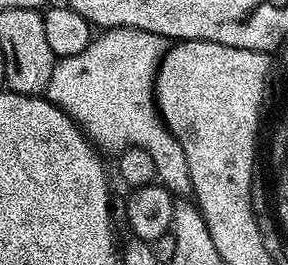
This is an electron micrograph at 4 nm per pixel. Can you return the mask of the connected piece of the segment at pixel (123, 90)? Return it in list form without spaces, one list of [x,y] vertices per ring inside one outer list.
[[[110,28],[102,31],[100,34],[94,35],[90,40],[87,50],[83,50],[83,54],[71,54],[71,58],[58,59],[57,65],[51,70],[51,82],[47,82],[44,95],[55,106],[59,106],[72,120],[79,125],[81,131],[85,134],[85,139],[93,145],[94,148],[102,153],[113,152],[112,154],[120,154],[126,152],[128,148],[142,148],[147,150],[147,154],[151,154],[151,159],[155,162],[155,170],[157,171],[157,180],[165,188],[169,189],[177,198],[189,198],[193,195],[193,186],[191,184],[191,170],[187,167],[187,154],[183,154],[183,146],[179,146],[179,142],[169,132],[169,128],[162,124],[161,117],[157,110],[157,102],[153,95],[153,84],[157,80],[157,71],[161,65],[161,60],[171,47],[170,41],[159,34],[151,34],[147,30],[135,30],[134,28]]]

